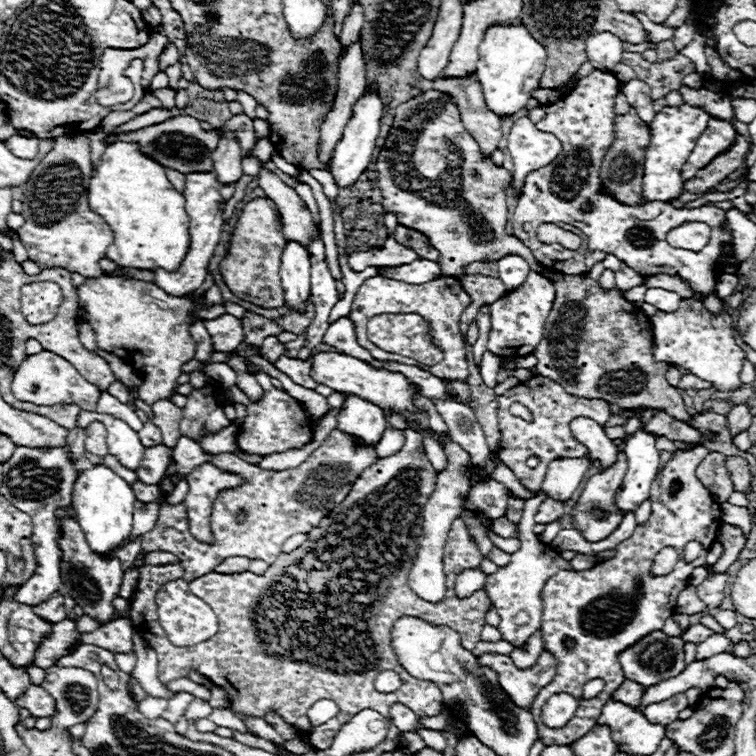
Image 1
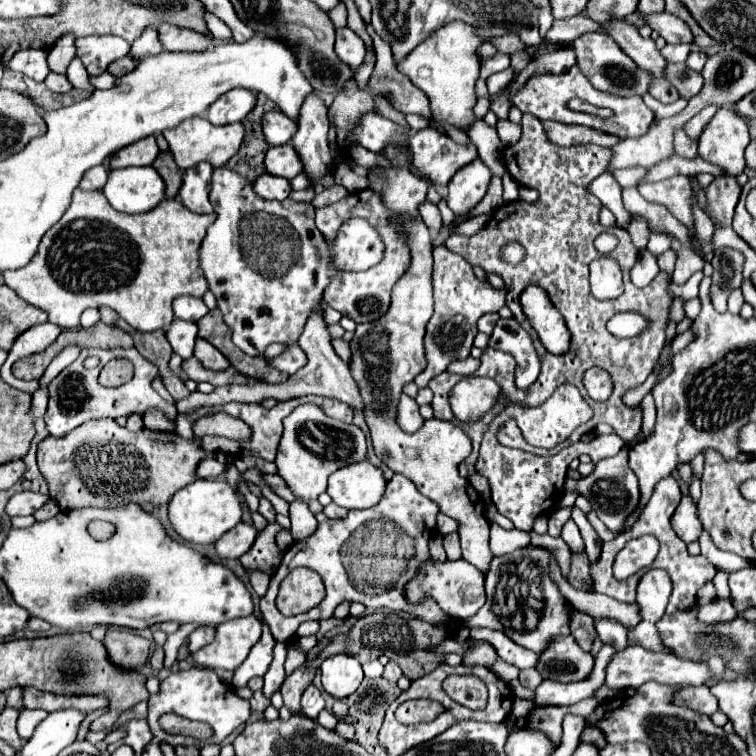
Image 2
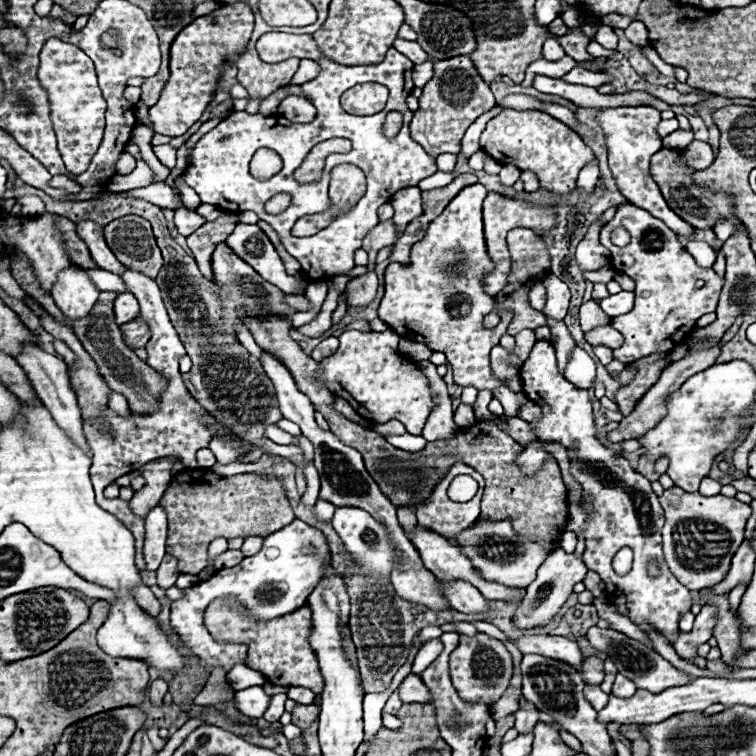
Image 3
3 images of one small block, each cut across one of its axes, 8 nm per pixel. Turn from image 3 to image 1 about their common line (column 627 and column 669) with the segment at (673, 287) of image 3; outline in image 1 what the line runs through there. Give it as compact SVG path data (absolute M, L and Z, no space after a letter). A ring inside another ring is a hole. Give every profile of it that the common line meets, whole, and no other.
M594 70L592 74L582 78L564 100L558 100L556 104L548 106L548 114L536 124L536 128L540 128L542 132L552 132L562 142L562 152L548 166L538 168L536 172L530 172L526 176L524 192L518 200L512 218L514 236L532 250L534 258L542 266L554 268L564 274L586 274L606 254L614 254L642 276L680 276L688 280L696 292L716 292L714 274L722 270L720 242L732 242L730 230L720 230L720 224L726 220L724 210L714 206L700 206L688 210L674 208L668 202L646 202L626 206L620 204L612 194L600 192L602 158L614 140L612 124L616 116L614 98L618 94L618 86L620 80L612 76L612 72ZM582 204L590 204L590 212L582 212ZM546 222L578 234L584 240L584 246L580 246L578 250L566 250L562 246L540 242L536 236L536 228ZM682 222L708 224L712 230L708 246L704 246L700 252L668 246L668 230L680 226ZM682 300L676 312L656 312L652 320L654 332L654 356L660 362L688 368L698 378L710 382L716 390L728 392L742 386L740 370L744 352L736 346L732 336L732 318L728 312L712 316L698 300Z

